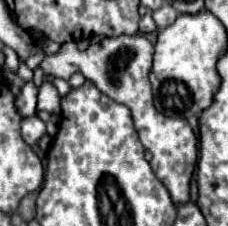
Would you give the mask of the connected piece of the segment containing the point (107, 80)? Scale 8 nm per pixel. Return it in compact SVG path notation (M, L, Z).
M140 33L136 35L120 35L102 39L96 45L90 45L86 51L80 51L76 43L64 43L58 53L48 55L44 61L44 75L46 77L66 77L70 79L72 73L80 71L86 79L90 79L104 95L114 99L116 103L126 105L132 111L134 127L140 135L142 145L152 153L152 169L156 177L168 187L172 201L184 203L190 199L190 177L196 165L198 147L192 127L186 119L168 119L160 115L152 105L152 89L148 81L148 73L152 67L154 45Z

